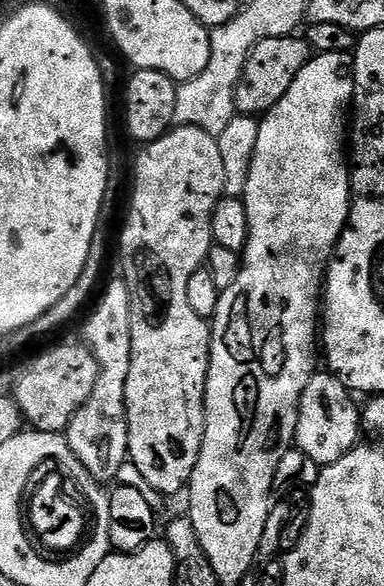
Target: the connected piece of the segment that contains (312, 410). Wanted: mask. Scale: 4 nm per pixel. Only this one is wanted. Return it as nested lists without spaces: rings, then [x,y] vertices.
[[[331,373],[313,375],[302,393],[294,443],[299,451],[306,453],[306,457],[321,467],[328,467],[343,455],[349,455],[353,447],[361,442],[362,411],[352,399],[355,399],[353,392]]]

